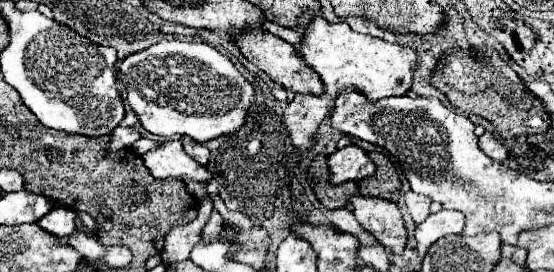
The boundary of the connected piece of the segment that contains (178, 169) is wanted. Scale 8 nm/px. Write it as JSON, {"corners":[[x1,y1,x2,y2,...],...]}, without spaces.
{"corners":[[181,140,163,142,157,150,151,150,141,158,155,178,193,178,193,182,201,184,207,184,213,178,205,166,187,156]]}

